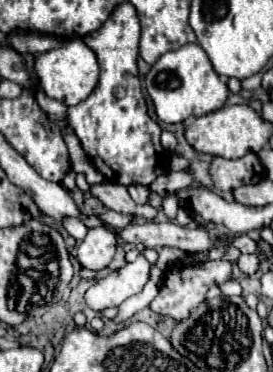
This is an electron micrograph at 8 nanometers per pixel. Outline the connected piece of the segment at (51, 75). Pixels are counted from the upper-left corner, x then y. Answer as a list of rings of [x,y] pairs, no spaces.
[[[74,38],[50,52],[38,54],[34,68],[36,68],[36,76],[40,80],[40,88],[44,90],[44,94],[66,106],[74,106],[74,104],[80,104],[82,100],[86,100],[98,86],[98,78],[100,78],[98,58],[96,58],[94,50],[90,46],[86,46],[86,42],[82,38]]]

